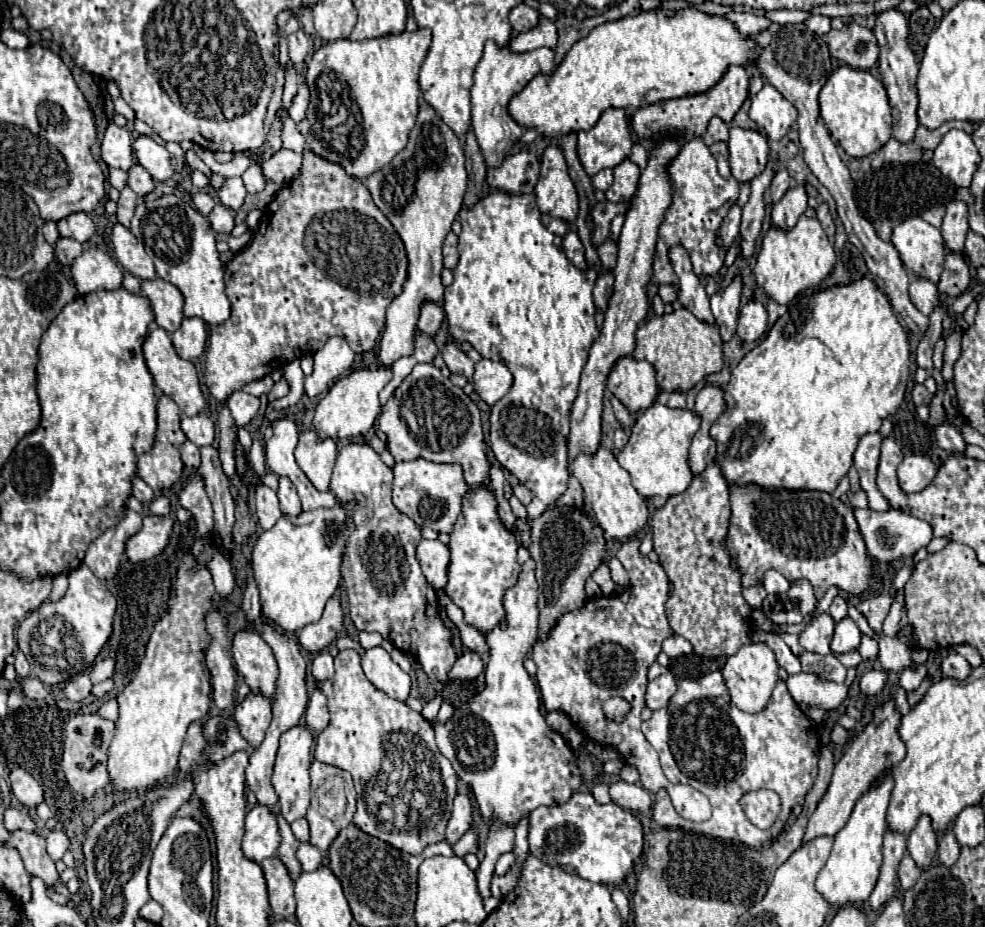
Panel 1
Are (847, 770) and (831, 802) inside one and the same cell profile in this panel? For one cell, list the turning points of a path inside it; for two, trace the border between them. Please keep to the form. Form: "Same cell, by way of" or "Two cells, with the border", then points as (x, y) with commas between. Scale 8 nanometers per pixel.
Same cell, by way of (837, 785)

